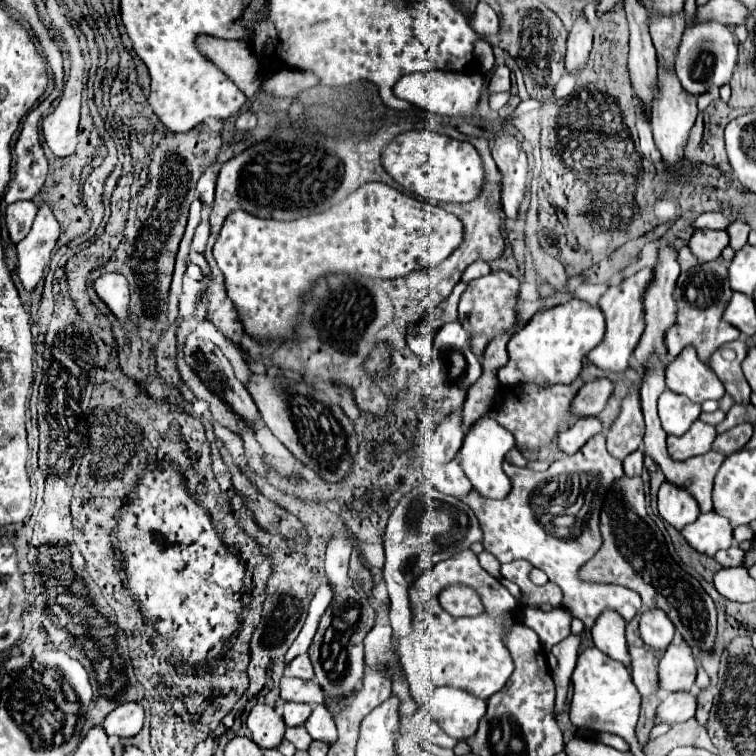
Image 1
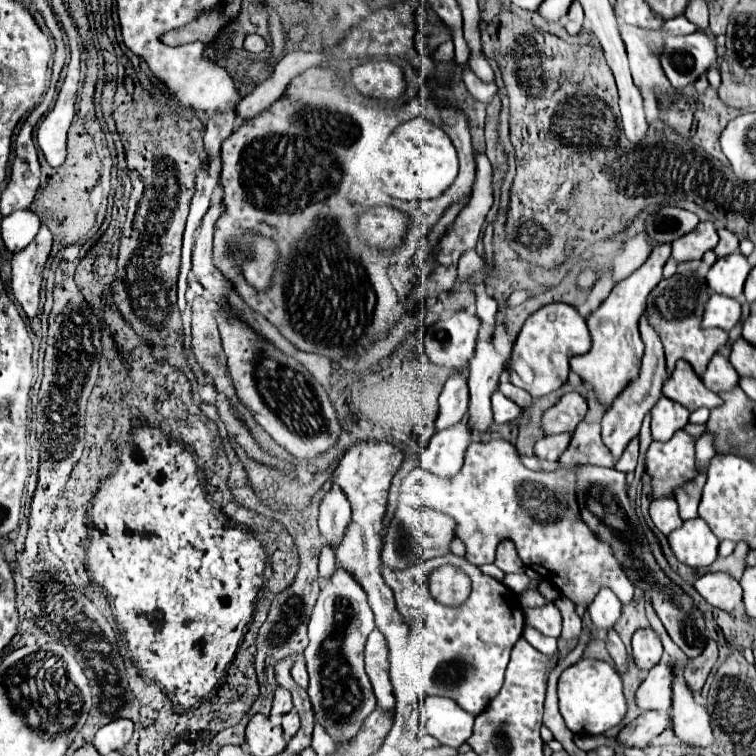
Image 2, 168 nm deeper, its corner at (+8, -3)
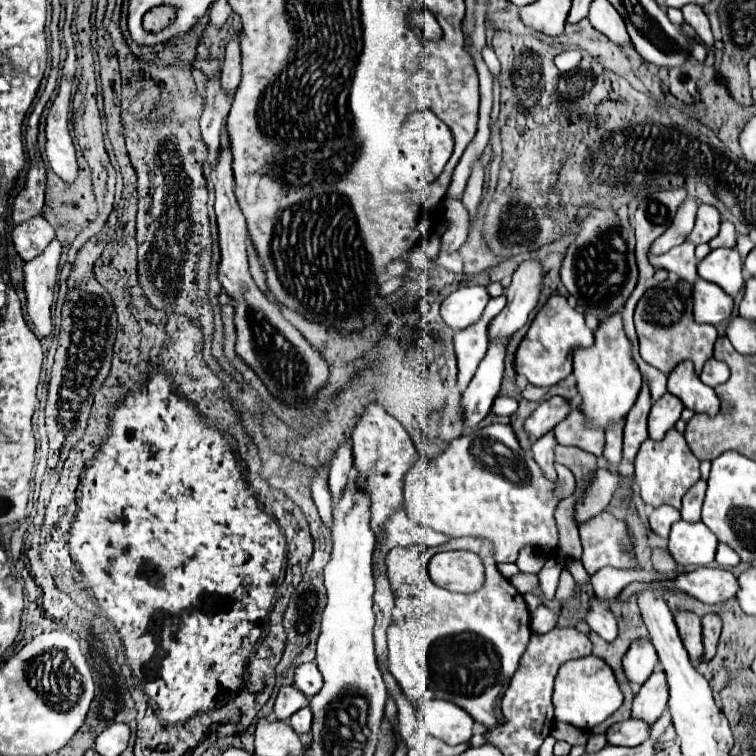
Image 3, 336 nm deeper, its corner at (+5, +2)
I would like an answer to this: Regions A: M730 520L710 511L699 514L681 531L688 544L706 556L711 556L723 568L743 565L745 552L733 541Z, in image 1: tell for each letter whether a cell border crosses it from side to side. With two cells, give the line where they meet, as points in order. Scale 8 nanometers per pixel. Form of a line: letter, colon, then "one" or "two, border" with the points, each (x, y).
A: two, border (733, 544), (719, 549), (713, 557)

